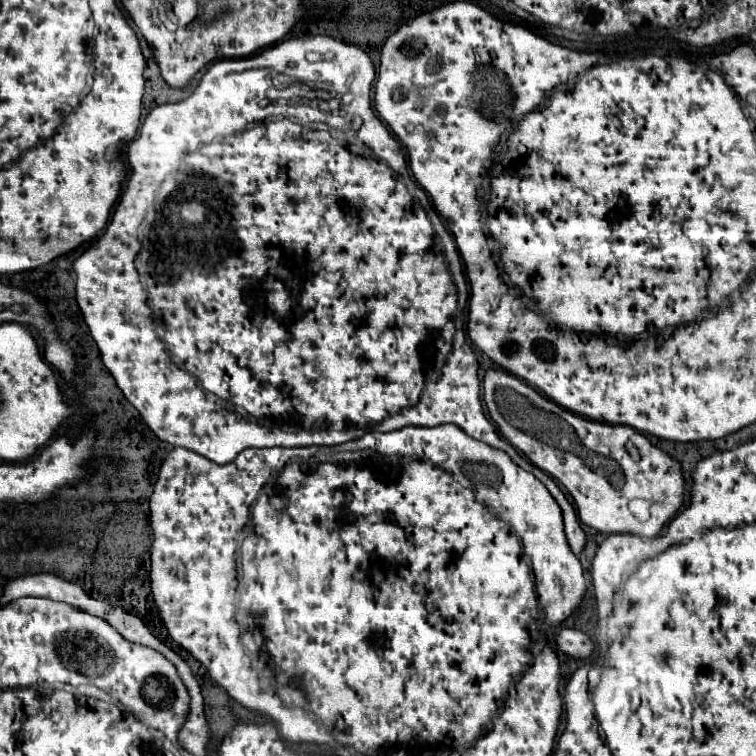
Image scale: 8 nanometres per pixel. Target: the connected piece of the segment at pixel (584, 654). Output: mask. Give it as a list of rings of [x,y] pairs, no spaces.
[[[562,629],[556,641],[558,641],[558,647],[574,659],[590,659],[594,653],[592,639],[578,629]]]

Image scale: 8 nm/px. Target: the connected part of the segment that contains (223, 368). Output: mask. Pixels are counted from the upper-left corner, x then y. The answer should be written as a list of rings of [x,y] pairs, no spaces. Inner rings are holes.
[[[306,33],[306,34],[303,34],[303,35],[300,35],[300,36],[290,36],[290,37],[289,37],[289,38],[288,38],[288,39],[284,39],[284,41],[280,41],[280,43],[276,43],[276,45],[272,45],[272,47],[266,47],[266,49],[264,49],[264,51],[260,51],[260,53],[258,53],[258,54],[256,54],[256,55],[250,55],[250,57],[243,57],[243,58],[237,58],[237,59],[222,59],[222,61],[217,61],[217,62],[216,62],[216,63],[214,63],[214,64],[213,64],[213,65],[212,65],[212,67],[210,67],[210,69],[208,69],[208,71],[206,71],[206,73],[204,73],[204,77],[202,77],[202,79],[200,79],[200,83],[198,83],[198,87],[196,87],[196,89],[194,89],[194,93],[192,93],[192,95],[190,95],[190,97],[188,97],[188,99],[184,99],[184,101],[178,101],[178,103],[170,103],[170,105],[158,105],[158,107],[154,107],[154,109],[152,109],[152,111],[150,111],[150,113],[148,113],[148,115],[146,115],[146,119],[144,119],[144,123],[142,123],[142,127],[140,127],[140,129],[138,129],[138,135],[136,135],[136,137],[134,137],[134,141],[130,141],[130,143],[128,143],[128,149],[126,149],[126,159],[128,159],[128,165],[130,165],[130,168],[131,168],[131,170],[132,170],[132,174],[131,174],[131,176],[130,176],[130,179],[128,179],[128,183],[126,183],[126,189],[124,189],[124,191],[122,191],[122,195],[120,195],[120,201],[118,201],[118,207],[116,207],[116,211],[114,211],[114,215],[112,215],[112,221],[110,221],[110,225],[108,225],[108,227],[106,227],[106,231],[104,231],[104,233],[102,233],[102,235],[100,235],[100,237],[98,237],[98,239],[96,239],[96,241],[94,241],[94,243],[90,243],[90,247],[88,247],[88,249],[86,249],[86,251],[82,251],[82,253],[80,253],[80,257],[78,257],[78,259],[76,259],[76,261],[74,261],[74,271],[76,271],[76,277],[78,277],[78,279],[76,279],[76,301],[78,301],[78,307],[80,307],[80,311],[82,311],[82,315],[84,315],[84,321],[86,321],[86,325],[88,325],[88,327],[90,327],[90,333],[92,333],[92,337],[94,337],[94,341],[96,341],[96,345],[98,345],[98,349],[100,349],[100,355],[102,355],[102,361],[104,361],[104,365],[106,365],[106,367],[108,367],[108,371],[110,371],[110,373],[112,373],[112,377],[114,377],[114,379],[116,379],[116,385],[118,385],[118,387],[120,387],[120,389],[122,389],[122,391],[124,391],[124,397],[126,397],[126,399],[128,399],[128,401],[130,401],[130,403],[132,403],[132,405],[134,405],[134,407],[136,407],[136,409],[138,409],[138,413],[140,413],[140,415],[142,415],[142,419],[144,419],[144,423],[146,423],[146,425],[148,425],[148,427],[150,427],[150,429],[152,429],[152,431],[154,431],[154,433],[156,433],[156,437],[158,437],[158,439],[160,439],[160,441],[166,441],[166,443],[170,443],[170,445],[174,445],[174,447],[186,447],[186,449],[192,449],[192,451],[196,451],[196,453],[200,453],[200,455],[204,455],[204,457],[208,457],[208,459],[212,459],[212,461],[214,461],[214,463],[220,463],[220,465],[224,465],[224,463],[230,463],[230,461],[234,461],[234,459],[236,459],[236,455],[238,455],[238,453],[240,453],[240,451],[242,451],[242,449],[248,449],[248,447],[276,447],[276,445],[280,445],[280,447],[304,447],[304,445],[340,445],[340,443],[344,443],[344,441],[351,441],[351,440],[353,440],[353,439],[354,439],[354,437],[355,437],[355,431],[354,431],[354,430],[353,430],[353,429],[350,429],[350,427],[360,427],[360,429],[366,429],[366,427],[370,427],[370,425],[376,425],[376,423],[378,423],[378,425],[376,425],[376,427],[374,427],[374,429],[378,429],[378,431],[394,431],[394,429],[400,429],[400,427],[406,427],[406,425],[416,425],[416,427],[436,427],[436,425],[442,425],[442,423],[454,423],[454,425],[458,425],[458,427],[460,427],[460,429],[462,429],[462,431],[464,431],[464,433],[468,433],[468,435],[470,435],[470,437],[474,437],[474,439],[478,439],[478,441],[486,441],[486,443],[488,443],[488,445],[492,445],[492,447],[498,447],[498,449],[502,449],[502,451],[506,451],[506,453],[508,453],[508,455],[510,455],[510,459],[512,459],[512,461],[514,461],[514,463],[516,463],[516,465],[518,465],[518,467],[522,467],[522,469],[526,469],[526,471],[530,471],[530,473],[532,473],[532,475],[534,475],[534,477],[536,477],[536,479],[540,479],[540,481],[542,481],[542,483],[544,483],[544,485],[546,485],[546,489],[548,489],[548,491],[550,491],[550,493],[552,493],[552,497],[554,497],[554,499],[556,499],[556,501],[558,501],[558,505],[560,505],[560,509],[562,509],[562,517],[564,517],[564,531],[566,531],[566,539],[568,539],[568,545],[570,545],[570,549],[572,549],[572,553],[574,553],[574,555],[580,555],[580,553],[582,553],[582,551],[584,551],[584,547],[586,547],[586,533],[584,533],[584,531],[582,531],[582,527],[580,527],[580,521],[578,521],[578,517],[576,517],[576,511],[574,511],[574,507],[572,507],[572,505],[570,505],[570,501],[568,501],[568,499],[566,499],[566,495],[564,495],[564,493],[562,493],[562,489],[560,489],[560,487],[558,487],[558,485],[556,485],[556,483],[554,483],[554,481],[552,481],[552,479],[550,479],[550,477],[548,477],[548,475],[546,475],[546,473],[544,473],[544,471],[540,471],[540,469],[538,469],[538,467],[534,467],[534,465],[532,465],[532,463],[530,463],[530,461],[528,461],[528,459],[526,459],[526,457],[522,457],[522,455],[520,455],[520,453],[518,453],[518,451],[516,451],[516,449],[514,449],[514,447],[512,447],[512,445],[510,445],[510,443],[508,443],[508,441],[504,441],[504,439],[502,439],[502,437],[500,437],[500,435],[498,435],[498,433],[496,433],[496,429],[494,429],[494,425],[492,425],[492,423],[490,423],[490,421],[488,421],[488,419],[486,419],[486,415],[484,415],[484,411],[482,411],[482,403],[480,403],[480,396],[481,396],[481,387],[480,387],[480,386],[481,386],[481,381],[480,381],[480,379],[478,379],[478,378],[479,378],[479,376],[478,376],[478,369],[479,369],[479,363],[478,363],[478,361],[476,361],[476,355],[474,355],[474,351],[472,351],[472,349],[470,349],[470,347],[468,347],[468,343],[467,343],[467,341],[466,341],[466,333],[464,333],[464,330],[463,330],[463,326],[462,326],[462,327],[461,327],[461,326],[459,326],[459,327],[458,327],[458,326],[457,326],[457,329],[456,329],[456,327],[454,327],[454,317],[456,317],[456,307],[458,307],[458,303],[460,303],[460,305],[462,305],[462,307],[464,307],[464,303],[466,303],[466,299],[468,299],[468,287],[466,287],[466,279],[464,279],[464,271],[462,271],[462,259],[460,259],[460,255],[458,255],[458,249],[456,249],[456,247],[454,247],[454,239],[452,239],[452,237],[450,237],[450,233],[448,233],[448,231],[446,231],[446,229],[444,229],[444,225],[442,225],[442,221],[440,221],[440,215],[438,215],[438,213],[436,213],[436,211],[434,211],[434,207],[432,207],[432,205],[430,205],[430,199],[428,199],[428,195],[426,195],[426,193],[424,193],[424,191],[422,191],[422,187],[420,187],[420,185],[418,185],[418,183],[414,183],[414,179],[412,179],[412,177],[410,177],[410,173],[408,173],[408,167],[406,167],[406,161],[404,161],[404,151],[402,151],[402,147],[400,147],[400,143],[398,143],[398,141],[396,141],[396,139],[392,139],[392,135],[390,135],[390,133],[388,133],[388,129],[386,129],[386,125],[384,125],[384,123],[382,123],[382,121],[380,121],[380,119],[378,119],[378,115],[376,115],[376,113],[374,113],[374,111],[372,111],[372,105],[370,105],[370,83],[372,83],[372,81],[374,81],[374,77],[376,77],[376,73],[374,73],[374,65],[372,65],[372,59],[370,59],[370,57],[368,57],[368,55],[366,55],[366,53],[364,53],[364,51],[362,51],[362,49],[358,49],[358,47],[356,47],[356,45],[348,45],[348,43],[344,43],[344,41],[342,41],[342,40],[340,40],[340,39],[337,39],[337,38],[334,38],[334,37],[330,37],[330,36],[326,36],[326,35],[311,35],[311,34],[308,34],[308,33]],[[268,95],[294,95],[294,111],[298,111],[298,115],[310,115],[310,121],[318,121],[318,123],[326,123],[326,125],[330,125],[330,127],[322,127],[322,129],[310,129],[310,127],[302,127],[302,125],[296,125],[296,123],[292,123],[292,121],[288,121],[288,119],[282,119],[282,121],[276,121],[276,123],[266,123],[266,121],[264,121],[264,119],[266,119],[266,117],[270,117],[270,97],[268,97]],[[354,115],[358,115],[358,117],[362,117],[362,121],[364,121],[364,123],[362,123],[362,127],[360,127],[360,129],[358,129],[358,131],[352,131],[352,129],[350,129],[350,123],[352,123],[352,117],[354,117]],[[184,157],[186,157],[186,163],[184,163],[184,165],[182,165],[182,167],[180,167],[180,169],[178,169],[178,171],[176,171],[176,163],[182,163],[182,161],[184,161]],[[138,273],[140,273],[140,279],[142,279],[142,281],[144,281],[144,283],[146,283],[146,291],[144,291],[144,289],[142,289],[142,285],[140,285],[140,279],[138,279]],[[438,367],[442,367],[442,371],[440,371],[440,377],[438,377],[438,381],[436,381],[436,383],[434,383],[434,385],[432,385],[432,387],[424,387],[424,379],[426,379],[426,373],[434,373],[434,371],[436,371],[436,369],[438,369]],[[204,389],[206,389],[206,391],[210,391],[210,393],[214,393],[214,395],[218,395],[218,397],[222,397],[222,399],[226,399],[226,401],[232,401],[232,403],[234,403],[234,405],[240,405],[240,407],[244,407],[244,409],[246,409],[246,411],[248,411],[248,413],[250,413],[250,415],[254,415],[254,417],[256,417],[256,419],[274,419],[274,417],[290,417],[290,415],[292,415],[292,417],[298,417],[298,421],[300,421],[300,425],[306,425],[306,421],[308,421],[308,423],[310,423],[310,421],[312,421],[312,423],[310,423],[310,427],[316,427],[316,425],[326,425],[326,427],[332,427],[332,429],[346,429],[346,430],[342,430],[342,431],[335,431],[335,430],[331,430],[331,429],[330,429],[330,428],[326,428],[326,429],[319,429],[319,430],[313,430],[313,431],[312,431],[312,430],[307,430],[307,429],[304,429],[304,428],[301,428],[301,427],[300,427],[300,428],[296,428],[296,429],[291,429],[291,430],[284,430],[284,429],[280,429],[280,427],[266,427],[266,425],[262,425],[262,423],[258,423],[258,421],[256,421],[256,419],[254,419],[254,417],[248,417],[248,413],[246,413],[246,411],[242,411],[242,409],[240,409],[240,407],[236,407],[236,409],[234,409],[234,407],[230,407],[230,403],[228,403],[228,405],[226,405],[226,403],[222,403],[222,401],[220,401],[220,399],[216,399],[216,397],[214,397],[214,395],[210,395],[210,393],[206,393],[206,391],[204,391]],[[386,411],[398,411],[398,413],[396,413],[396,415],[390,415],[390,417],[386,417],[386,419],[384,419],[384,421],[382,421],[382,415],[386,415]]]

